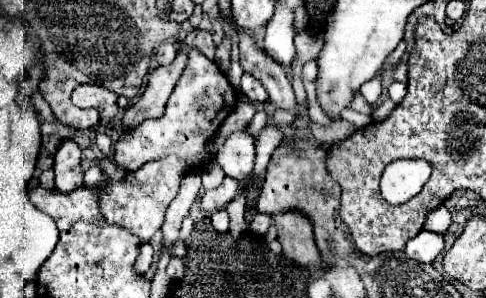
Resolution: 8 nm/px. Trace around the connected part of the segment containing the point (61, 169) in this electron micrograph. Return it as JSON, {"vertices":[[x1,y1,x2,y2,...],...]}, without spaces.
{"vertices":[[64,139,54,155,54,173,56,173,56,191,70,193,76,187,82,187,80,171,82,149,74,139]]}

